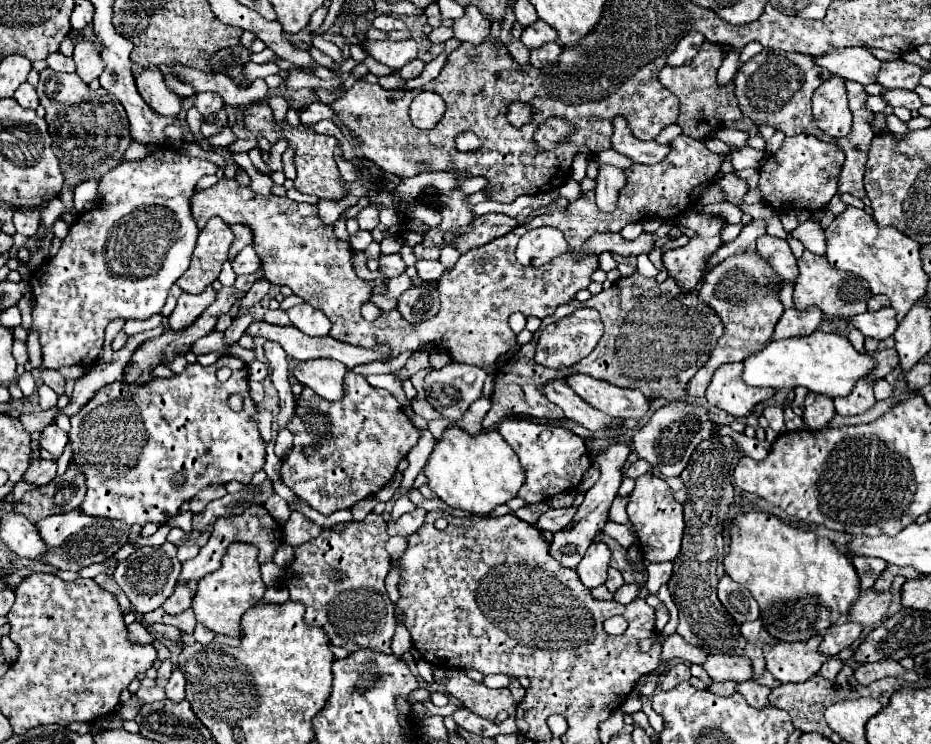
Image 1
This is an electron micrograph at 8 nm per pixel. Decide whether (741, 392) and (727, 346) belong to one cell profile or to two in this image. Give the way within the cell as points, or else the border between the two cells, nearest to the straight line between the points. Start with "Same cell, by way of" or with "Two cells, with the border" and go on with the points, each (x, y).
Two cells, with the border (705, 396), (706, 390), (708, 389), (710, 382), (712, 381), (714, 372), (716, 372), (716, 370), (722, 364), (743, 362)

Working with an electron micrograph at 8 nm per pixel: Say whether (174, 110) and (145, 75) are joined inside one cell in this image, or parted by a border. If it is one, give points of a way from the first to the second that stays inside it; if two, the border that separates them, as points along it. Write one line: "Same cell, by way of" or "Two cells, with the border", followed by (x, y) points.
Same cell, by way of (159, 93)

